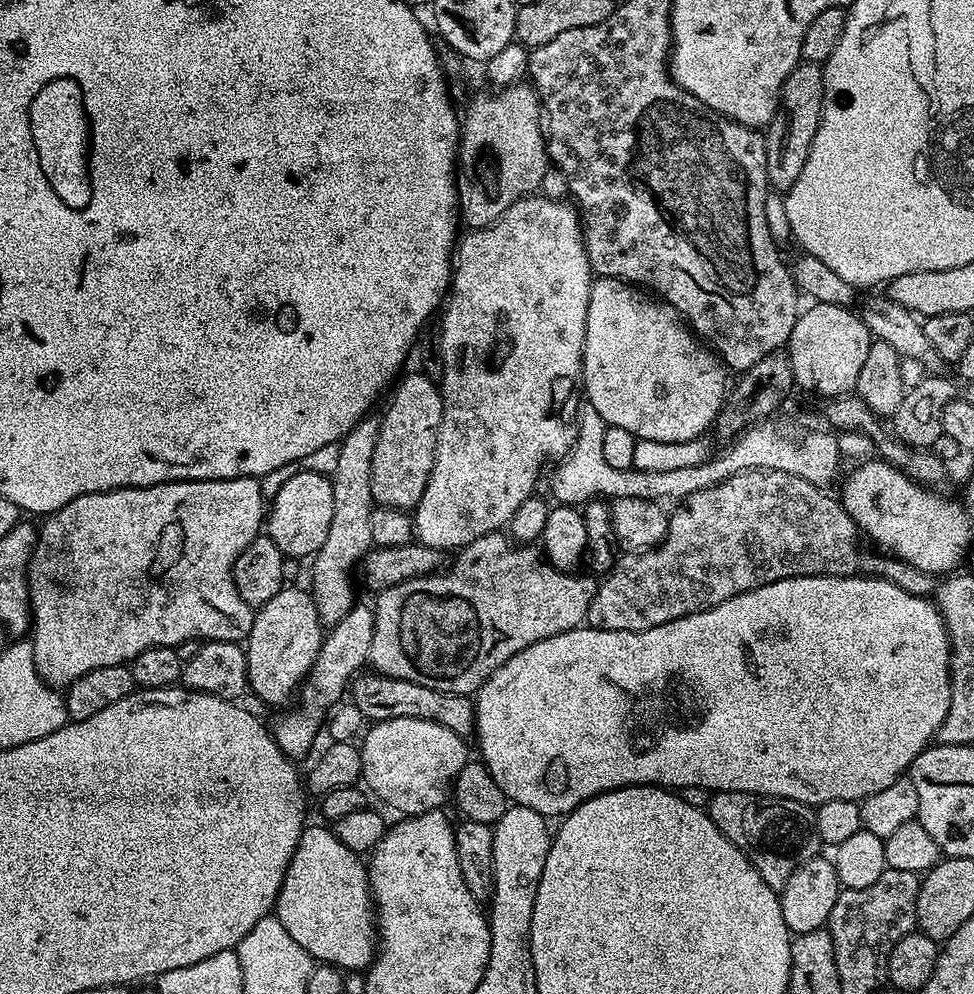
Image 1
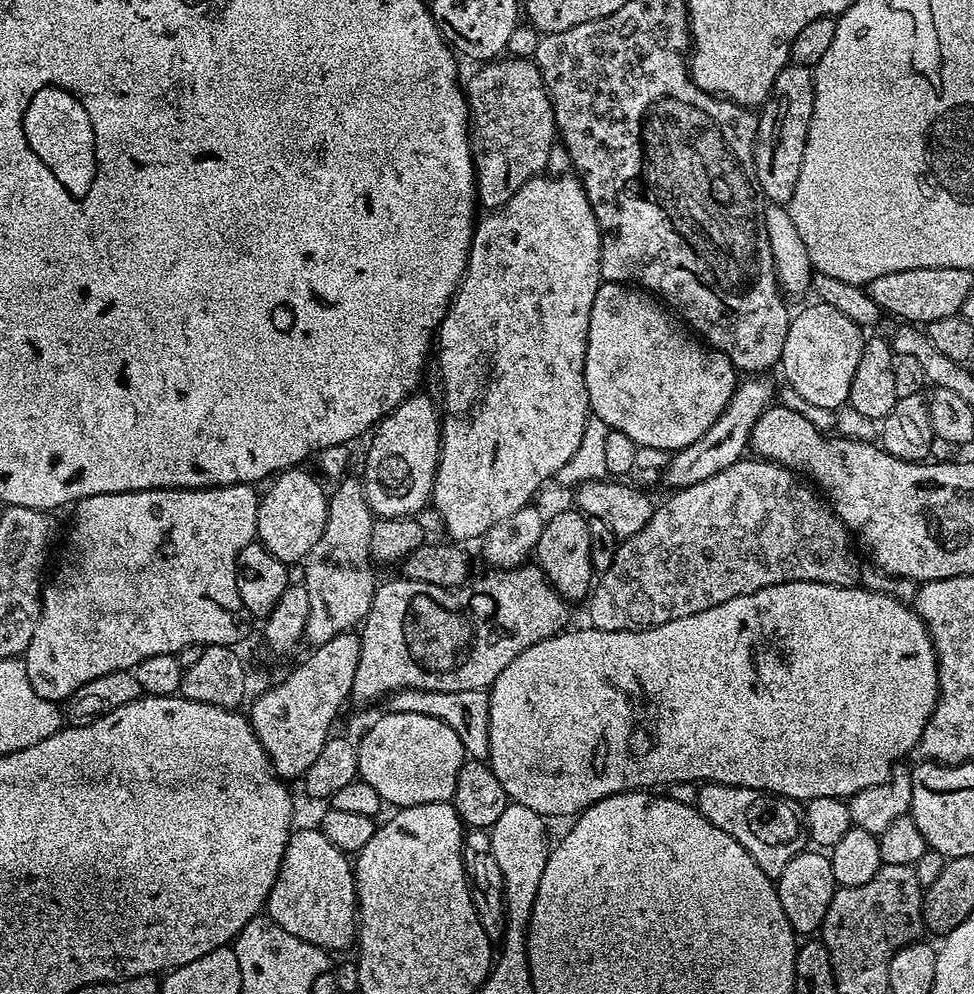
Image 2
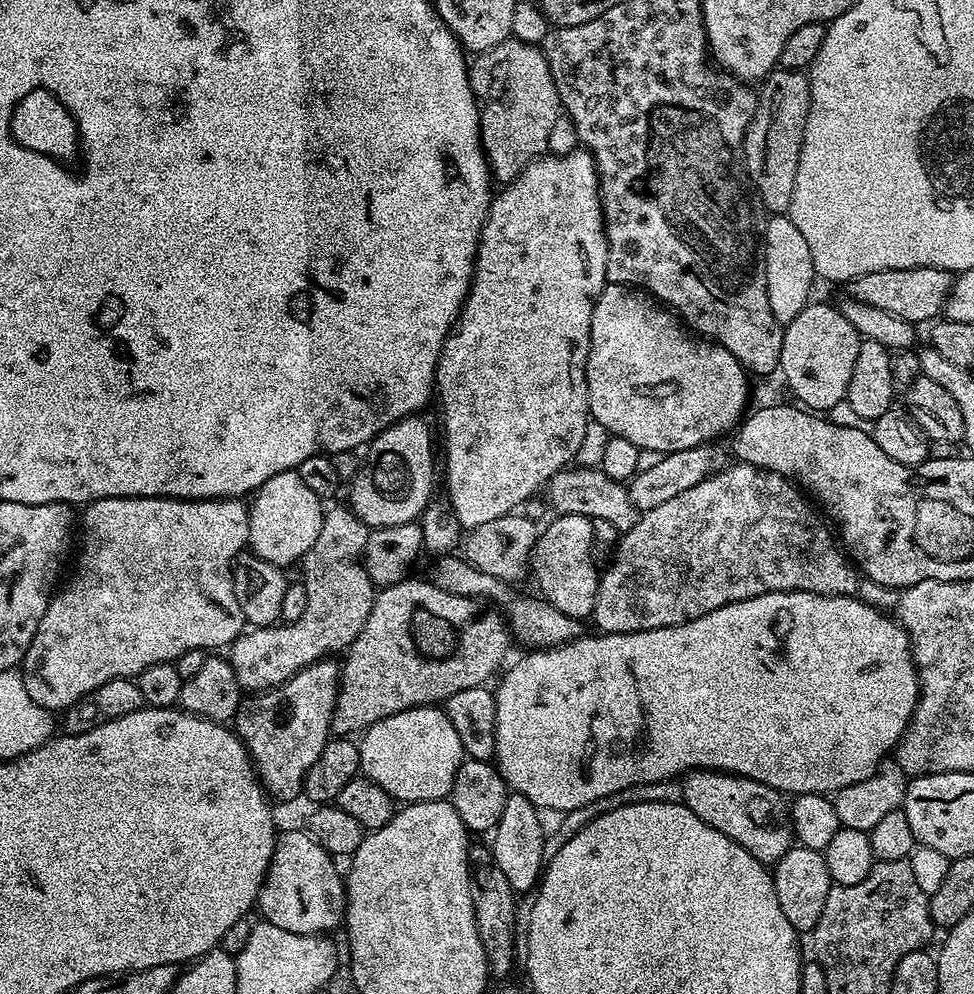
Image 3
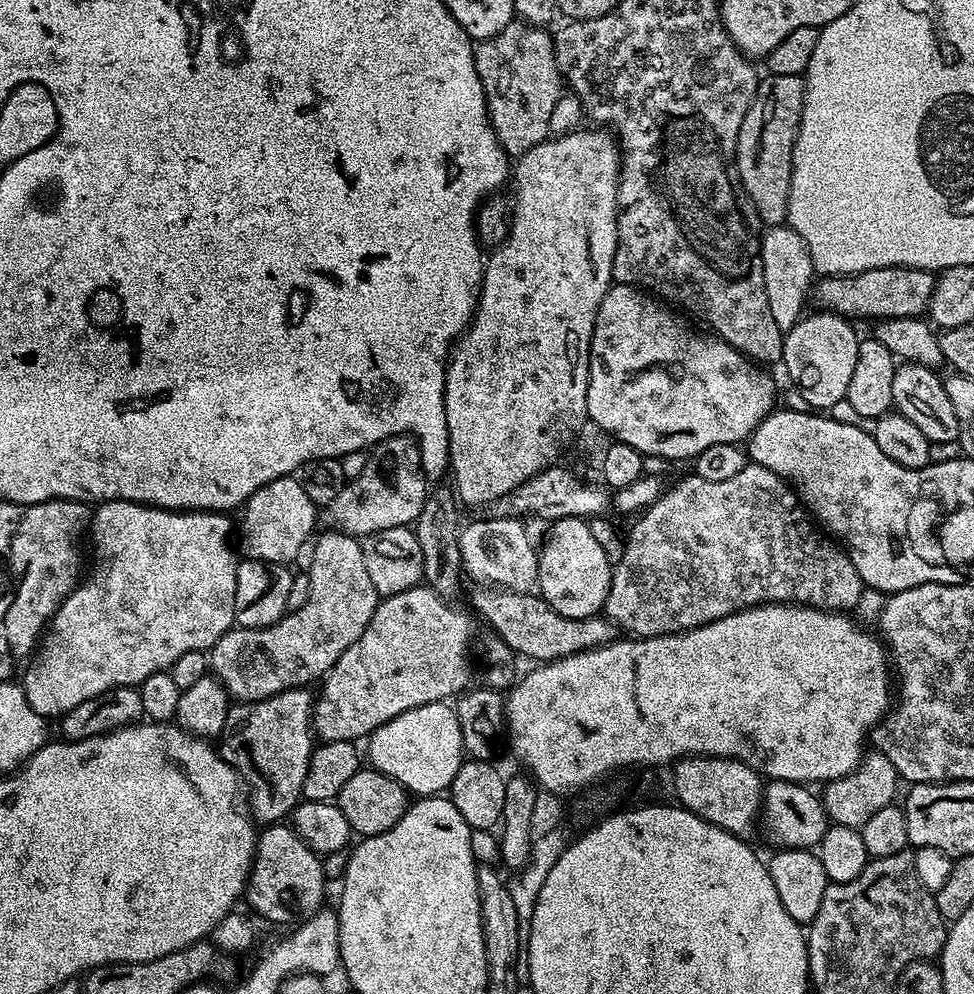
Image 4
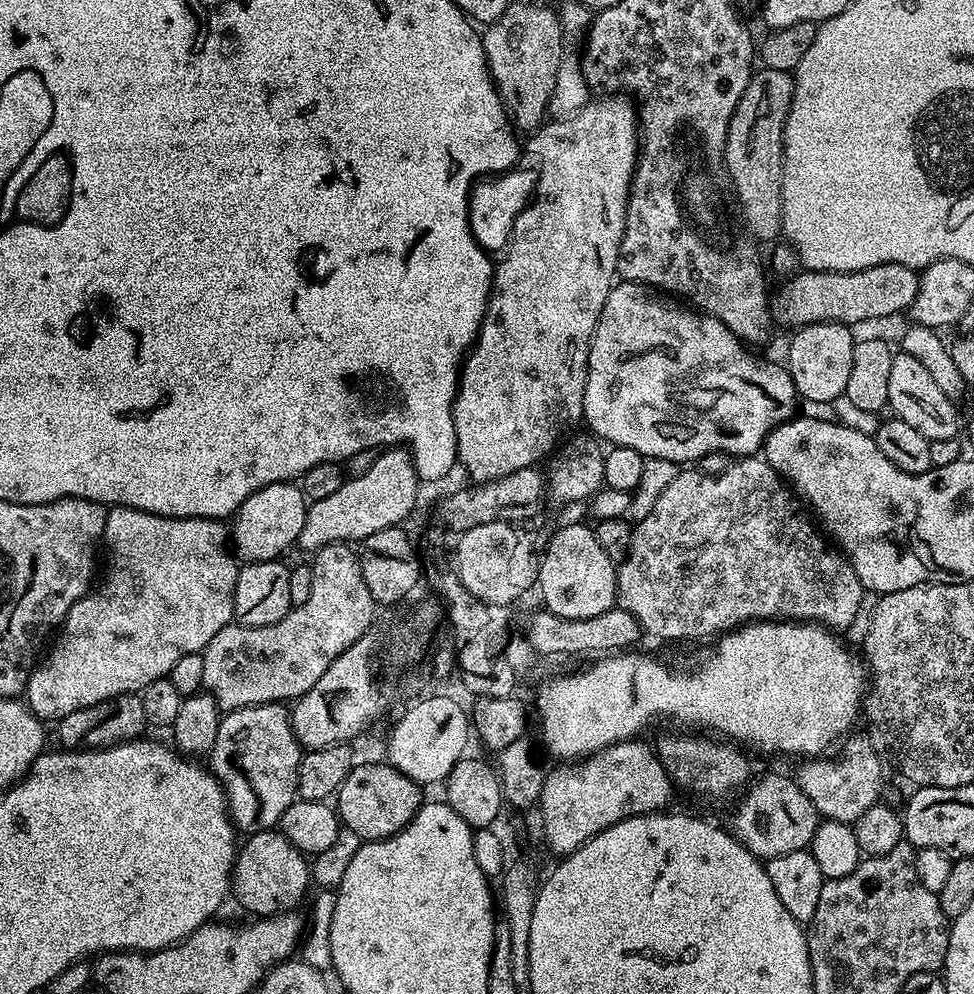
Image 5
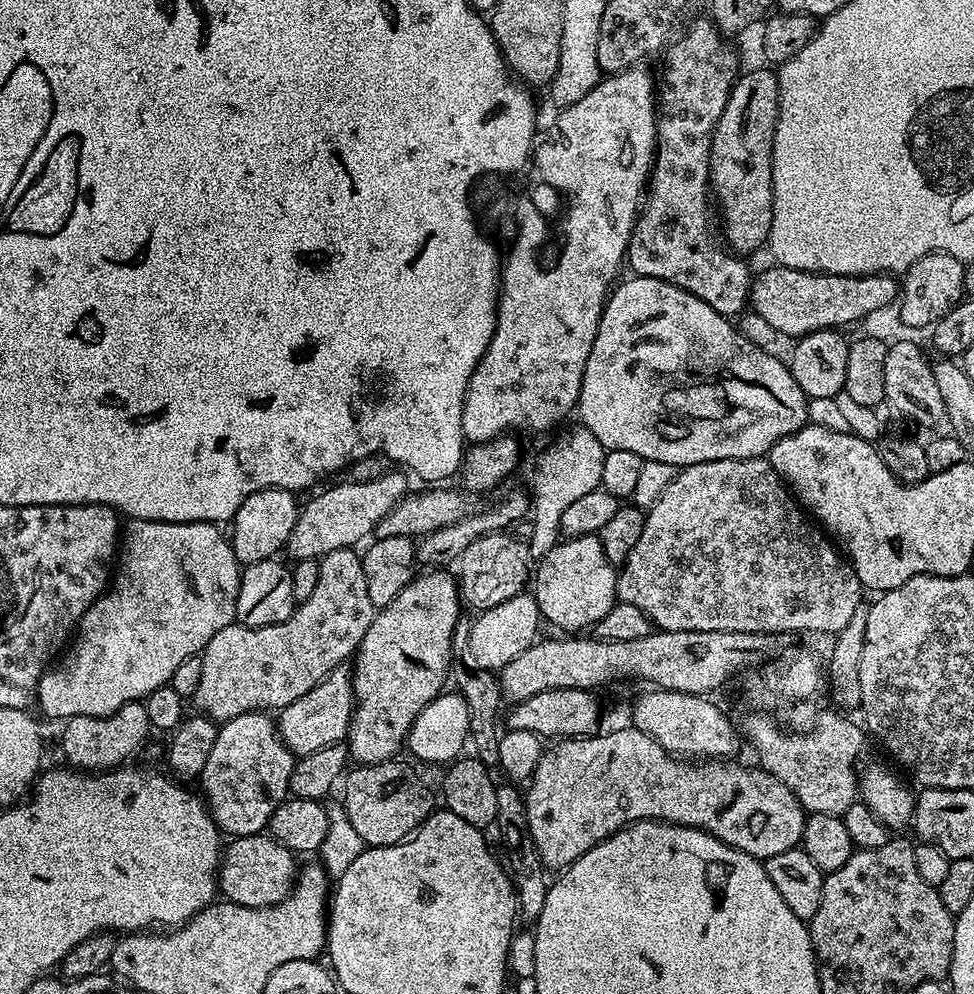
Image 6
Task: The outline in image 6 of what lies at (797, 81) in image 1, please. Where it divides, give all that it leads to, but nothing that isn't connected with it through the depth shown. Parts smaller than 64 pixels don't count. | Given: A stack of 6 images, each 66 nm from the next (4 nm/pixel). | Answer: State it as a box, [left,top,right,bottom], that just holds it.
[710,67,780,254]

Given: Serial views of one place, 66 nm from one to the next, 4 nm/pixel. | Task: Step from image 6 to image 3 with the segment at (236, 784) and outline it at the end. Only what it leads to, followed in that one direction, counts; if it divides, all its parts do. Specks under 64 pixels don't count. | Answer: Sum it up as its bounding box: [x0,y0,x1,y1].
[234,658,340,800]

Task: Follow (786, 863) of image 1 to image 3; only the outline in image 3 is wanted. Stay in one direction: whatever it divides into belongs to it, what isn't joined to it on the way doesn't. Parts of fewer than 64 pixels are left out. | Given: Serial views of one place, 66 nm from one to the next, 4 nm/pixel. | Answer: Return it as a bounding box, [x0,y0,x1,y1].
[683,770,794,866]

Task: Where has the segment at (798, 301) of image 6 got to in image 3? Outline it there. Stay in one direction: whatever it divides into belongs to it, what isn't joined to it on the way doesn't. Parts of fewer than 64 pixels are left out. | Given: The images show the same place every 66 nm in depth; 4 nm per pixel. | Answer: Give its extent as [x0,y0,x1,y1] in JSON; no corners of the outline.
[847,268,953,326]

